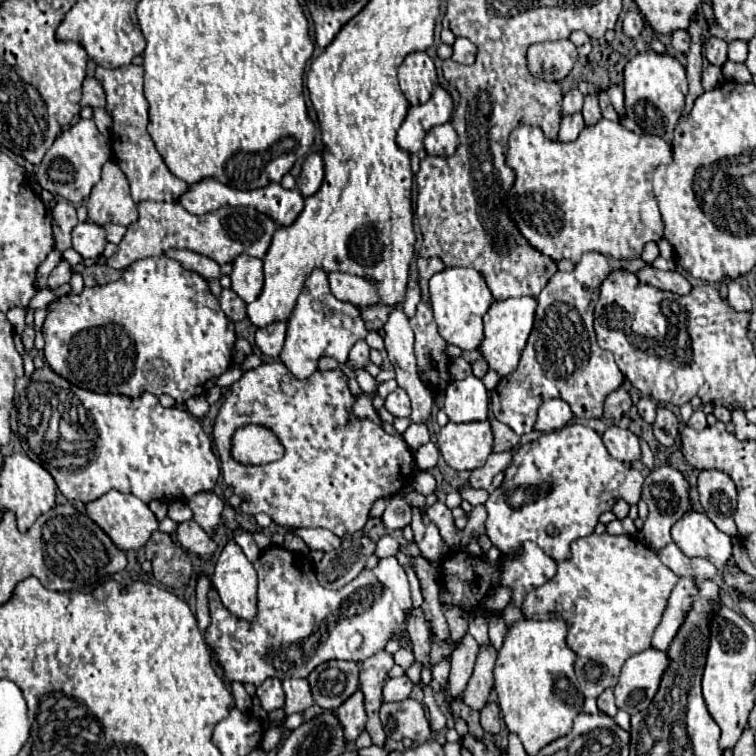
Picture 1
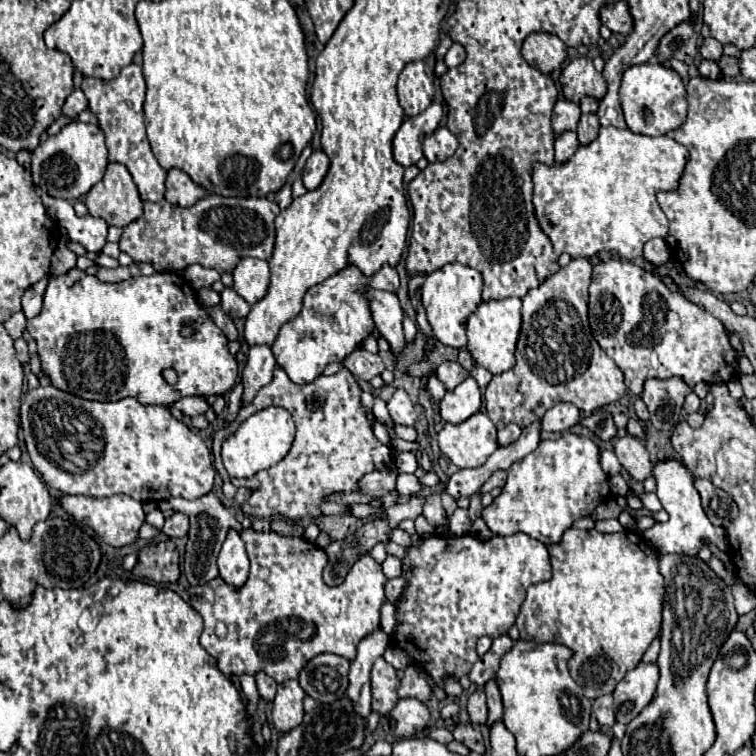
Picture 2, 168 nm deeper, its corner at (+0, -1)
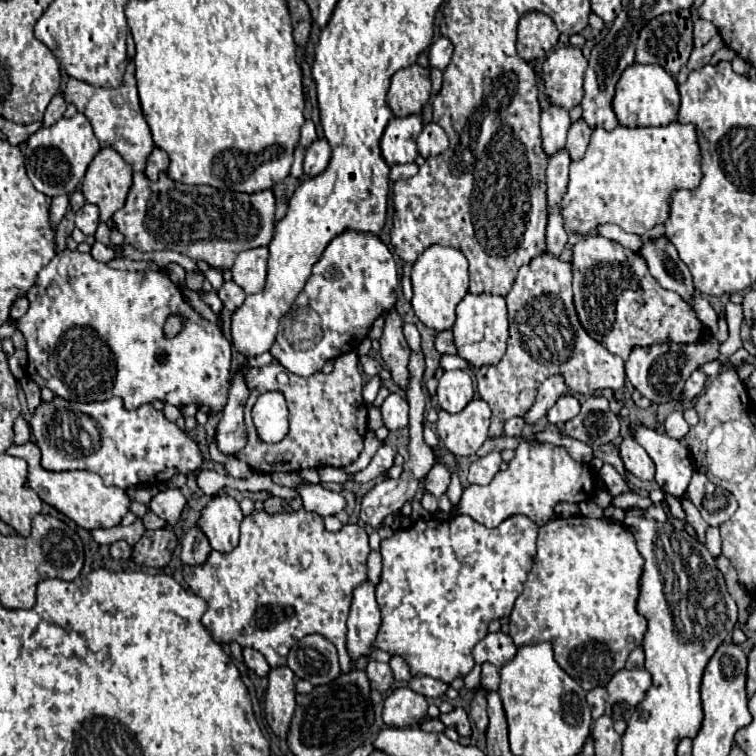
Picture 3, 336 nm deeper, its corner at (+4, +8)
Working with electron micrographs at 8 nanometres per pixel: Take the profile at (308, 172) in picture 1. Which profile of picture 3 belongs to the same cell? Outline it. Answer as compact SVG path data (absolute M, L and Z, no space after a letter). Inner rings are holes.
M319 138L315 140L307 152L305 152L305 162L303 162L303 170L309 178L321 174L327 164L329 164L329 158L331 158L331 148L329 148L329 142L325 138Z

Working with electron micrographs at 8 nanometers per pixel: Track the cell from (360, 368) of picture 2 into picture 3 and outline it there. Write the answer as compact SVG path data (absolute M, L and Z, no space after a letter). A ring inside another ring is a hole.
M359 356L359 364L363 366L367 376L377 376L381 372L381 364L373 356Z

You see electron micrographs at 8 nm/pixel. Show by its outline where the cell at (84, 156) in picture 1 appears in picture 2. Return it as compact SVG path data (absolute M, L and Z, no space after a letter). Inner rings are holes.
M71 121L57 135L43 141L31 151L31 171L33 183L39 189L47 189L51 197L61 197L67 201L77 201L83 197L97 181L103 179L107 169L107 147L103 131L97 125Z

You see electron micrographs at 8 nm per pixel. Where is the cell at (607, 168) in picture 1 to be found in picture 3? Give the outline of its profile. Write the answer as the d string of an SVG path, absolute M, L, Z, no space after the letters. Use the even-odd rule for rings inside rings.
M671 122L667 126L657 126L657 128L625 128L625 126L615 126L613 130L605 130L603 126L597 126L593 130L593 134L591 134L591 142L587 146L585 156L581 160L573 160L571 168L569 168L567 192L561 198L561 216L563 216L565 232L577 234L577 236L589 236L589 234L593 234L597 230L597 226L611 222L611 224L621 226L625 232L643 236L647 230L651 230L657 224L663 224L669 218L669 196L671 196L671 192L681 190L681 188L697 188L699 180L701 180L701 154L699 154L695 126L691 126L691 124L679 124L679 122Z

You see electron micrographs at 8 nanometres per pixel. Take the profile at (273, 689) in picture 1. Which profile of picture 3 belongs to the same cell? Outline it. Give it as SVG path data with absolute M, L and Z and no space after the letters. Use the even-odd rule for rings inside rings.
M245 648L245 650L243 650L243 656L245 656L245 664L247 664L247 668L253 670L259 678L265 678L267 672L271 670L269 664L265 662L265 658L263 658L257 650L253 650L253 648Z

